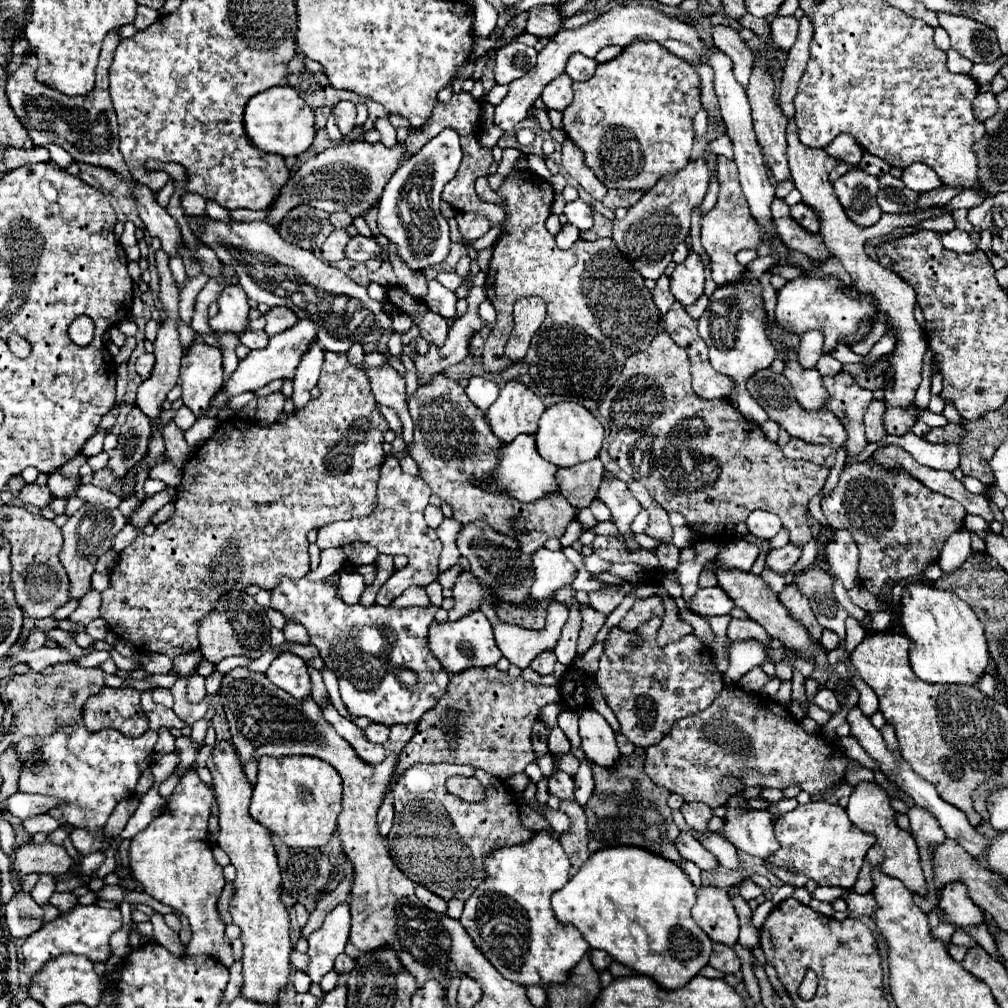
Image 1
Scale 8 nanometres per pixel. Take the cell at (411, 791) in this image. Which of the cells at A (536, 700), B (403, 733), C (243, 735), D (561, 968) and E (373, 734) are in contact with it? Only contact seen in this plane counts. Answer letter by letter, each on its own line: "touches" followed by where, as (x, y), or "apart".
A: touches (451, 763)
B: apart
C: touches (397, 865)
D: touches (487, 854)
E: apart

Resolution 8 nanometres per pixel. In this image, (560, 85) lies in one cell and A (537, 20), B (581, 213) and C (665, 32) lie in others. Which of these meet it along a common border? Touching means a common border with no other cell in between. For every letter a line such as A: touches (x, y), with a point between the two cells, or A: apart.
A: apart
B: apart
C: touches (550, 82)

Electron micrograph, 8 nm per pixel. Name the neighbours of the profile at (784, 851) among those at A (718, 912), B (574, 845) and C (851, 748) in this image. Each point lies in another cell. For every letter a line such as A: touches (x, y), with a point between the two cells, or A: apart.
A: apart
B: apart
C: apart

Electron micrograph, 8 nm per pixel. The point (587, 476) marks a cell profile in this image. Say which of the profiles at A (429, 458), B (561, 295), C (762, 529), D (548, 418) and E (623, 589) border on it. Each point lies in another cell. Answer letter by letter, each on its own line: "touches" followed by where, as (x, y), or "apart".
A: touches (567, 499)
B: apart
C: apart
D: touches (577, 463)
E: apart

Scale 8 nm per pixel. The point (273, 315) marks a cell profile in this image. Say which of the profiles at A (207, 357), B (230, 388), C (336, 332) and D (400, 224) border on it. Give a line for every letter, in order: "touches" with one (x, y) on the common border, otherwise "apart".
A: apart
B: touches (284, 329)
C: touches (287, 307)
D: apart

